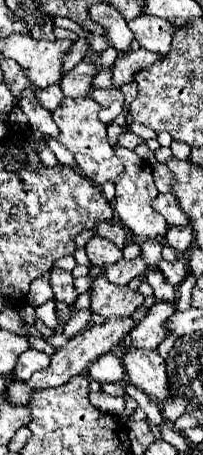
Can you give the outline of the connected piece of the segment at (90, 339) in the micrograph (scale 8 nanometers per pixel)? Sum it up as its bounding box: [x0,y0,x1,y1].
[28,317,136,389]

